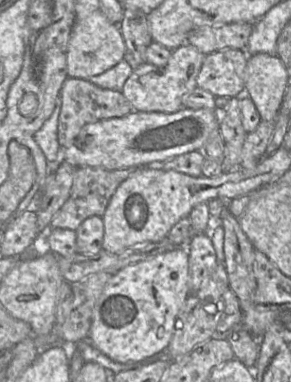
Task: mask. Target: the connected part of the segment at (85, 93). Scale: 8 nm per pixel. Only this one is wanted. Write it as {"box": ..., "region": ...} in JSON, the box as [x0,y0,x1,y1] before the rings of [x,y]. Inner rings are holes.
{"box":[58,76,133,149],"region":[[[69,76],[62,86],[60,98],[62,103],[58,119],[58,142],[62,149],[71,145],[85,125],[99,120],[121,118],[133,110],[121,92],[102,89],[86,79]]]}

